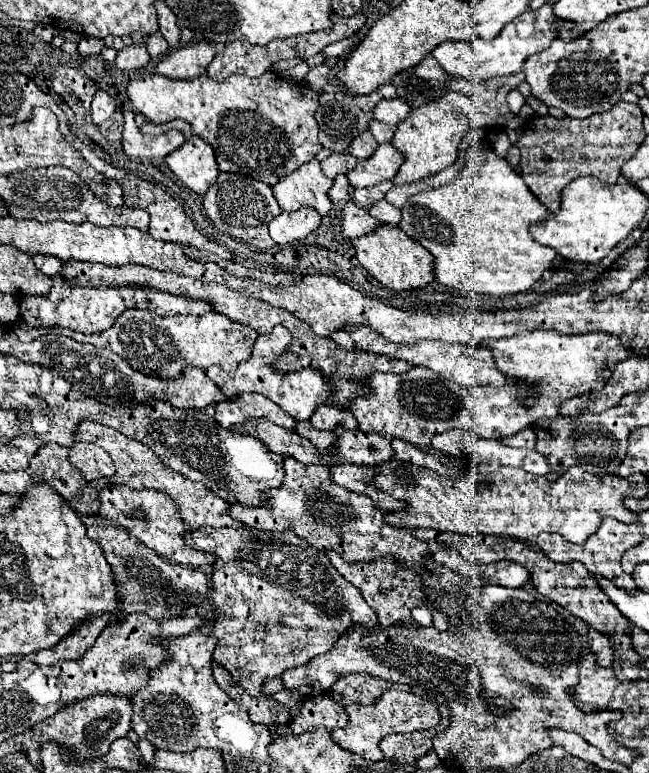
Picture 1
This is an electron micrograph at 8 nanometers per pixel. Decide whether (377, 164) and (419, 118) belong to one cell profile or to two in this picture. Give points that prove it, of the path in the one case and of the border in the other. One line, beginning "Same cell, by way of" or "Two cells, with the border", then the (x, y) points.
Two cells, with the border (392, 143), (392, 145), (404, 156), (403, 165), (401, 166), (401, 168), (399, 168), (397, 175), (392, 180)

